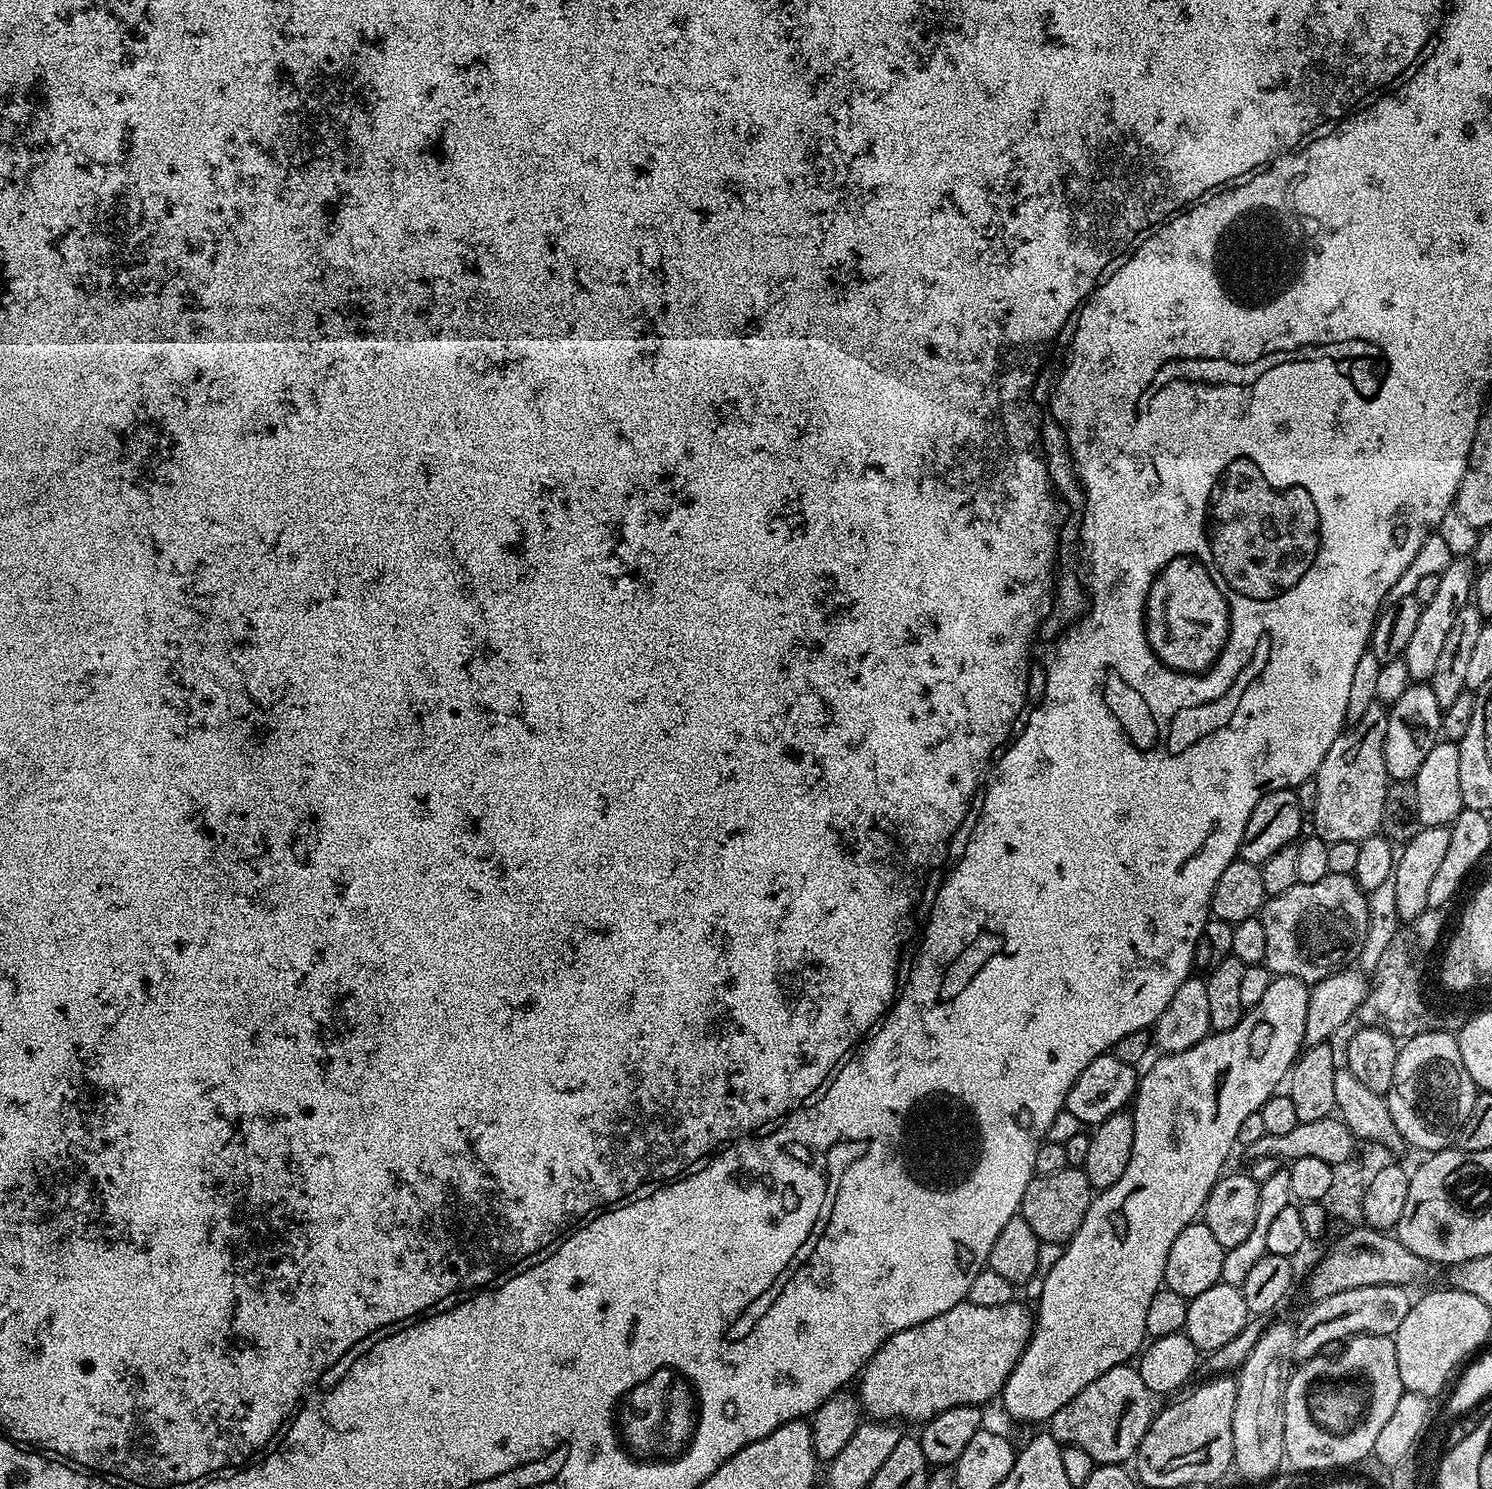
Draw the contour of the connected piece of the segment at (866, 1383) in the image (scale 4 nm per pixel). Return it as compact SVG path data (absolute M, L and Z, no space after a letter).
M967 1302L930 1318L913 1328L894 1334L868 1359L859 1377L858 1395L865 1413L876 1422L904 1420L933 1420L954 1406L975 1404L984 1406L987 1400L1001 1395L1016 1363L1022 1358L1034 1331L1034 1316L1019 1302L1006 1306L974 1306Z

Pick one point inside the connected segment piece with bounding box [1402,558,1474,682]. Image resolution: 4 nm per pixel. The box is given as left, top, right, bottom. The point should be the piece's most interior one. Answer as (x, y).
(1429, 638)

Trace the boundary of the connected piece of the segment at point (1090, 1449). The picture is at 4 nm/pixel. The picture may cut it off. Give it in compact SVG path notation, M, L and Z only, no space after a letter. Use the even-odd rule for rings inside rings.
M1125 1362L1106 1370L1106 1374L1094 1378L1090 1386L1074 1394L1074 1398L1052 1416L1050 1434L1062 1446L1086 1450L1097 1465L1124 1466L1135 1457L1142 1438L1152 1425L1152 1400L1153 1393L1149 1392L1146 1382L1142 1382L1139 1371Z

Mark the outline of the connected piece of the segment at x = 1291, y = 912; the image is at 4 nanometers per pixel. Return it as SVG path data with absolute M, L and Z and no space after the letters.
M1329 874L1322 882L1296 884L1286 894L1271 897L1262 909L1262 919L1266 930L1266 958L1264 964L1273 977L1289 976L1298 978L1303 984L1314 985L1330 978L1336 972L1355 965L1356 959L1368 944L1368 927L1372 916L1368 913L1368 900L1365 889L1356 883L1352 876Z

